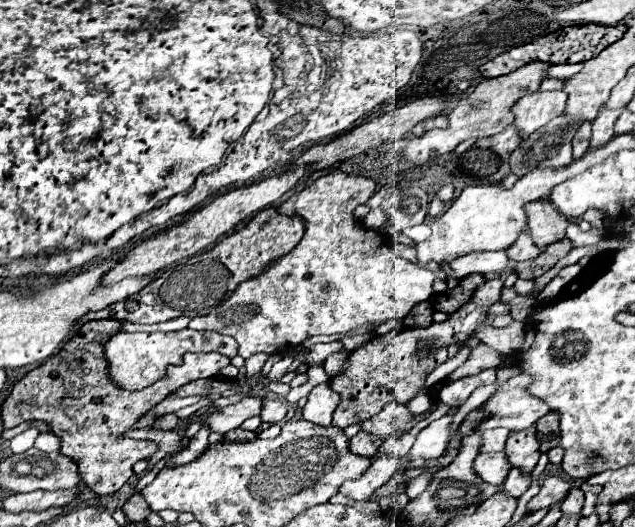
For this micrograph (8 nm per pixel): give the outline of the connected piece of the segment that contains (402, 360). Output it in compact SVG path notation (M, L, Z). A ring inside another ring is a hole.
M501 278L485 280L473 294L473 298L457 312L449 314L445 322L433 322L427 328L407 328L395 334L375 336L365 346L351 352L345 368L329 380L331 388L341 396L337 406L337 422L333 426L347 428L359 420L375 416L389 402L409 402L425 382L425 376L447 358L453 358L461 344L473 334L473 330L485 320L491 304L499 300L503 288Z

